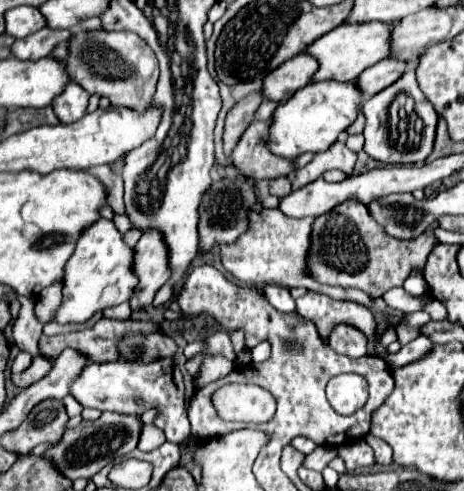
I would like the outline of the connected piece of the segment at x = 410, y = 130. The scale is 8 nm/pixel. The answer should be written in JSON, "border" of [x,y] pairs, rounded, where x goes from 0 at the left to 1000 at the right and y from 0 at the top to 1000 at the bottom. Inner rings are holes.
{"border":[[[894,136],[890,141],[873,141],[873,149],[834,181],[817,185],[813,193],[804,193],[787,214],[782,214],[782,230],[787,230],[787,299],[782,308],[804,320],[808,328],[821,332],[907,332],[925,320],[925,312],[933,308],[933,291],[938,291],[938,263],[942,263],[942,230],[933,222],[933,214],[920,206],[920,198],[912,193],[912,185],[903,181],[899,157],[894,157]],[[873,193],[877,202],[890,206],[890,222],[873,226],[873,214],[860,214],[860,230],[847,242],[843,234],[843,210],[860,198]]]}

